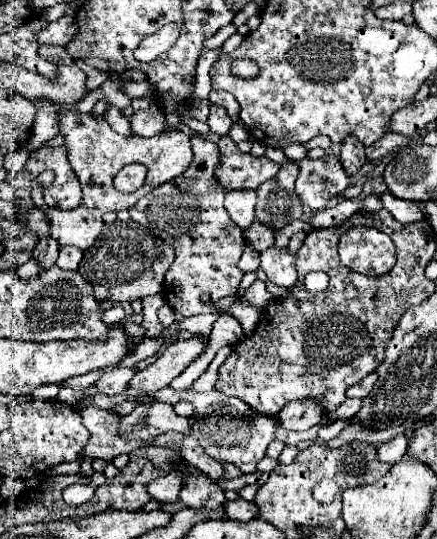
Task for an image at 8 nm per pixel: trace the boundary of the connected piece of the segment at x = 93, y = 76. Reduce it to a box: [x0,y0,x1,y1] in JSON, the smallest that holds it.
[76,60,108,90]

